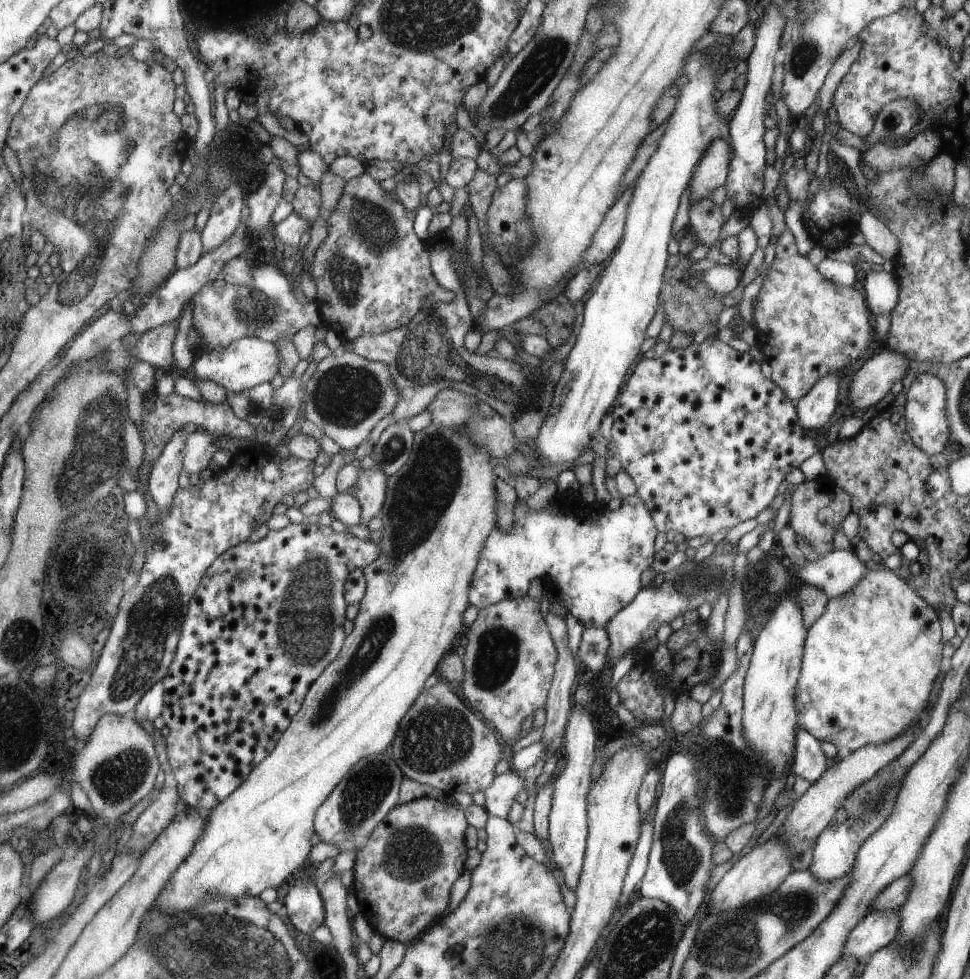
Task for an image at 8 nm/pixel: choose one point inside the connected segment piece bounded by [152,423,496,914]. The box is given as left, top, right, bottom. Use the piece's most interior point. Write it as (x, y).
(438, 510)

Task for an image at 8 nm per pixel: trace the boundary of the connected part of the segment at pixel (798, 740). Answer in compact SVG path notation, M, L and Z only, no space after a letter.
M801 726L795 730L795 747L791 771L796 776L815 782L828 766L819 742Z

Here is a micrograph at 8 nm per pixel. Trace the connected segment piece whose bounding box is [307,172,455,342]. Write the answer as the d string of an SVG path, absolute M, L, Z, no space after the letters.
M365 172L345 182L339 200L337 200L337 203L333 206L333 211L329 218L327 218L327 222L325 222L326 236L321 240L319 246L317 246L317 250L313 252L311 264L309 264L309 268L307 268L309 274L311 274L311 280L315 282L315 286L317 287L314 302L322 318L322 323L327 331L332 330L336 333L342 342L345 342L345 340L353 340L353 338L357 338L357 336L361 336L361 334L382 334L383 332L405 326L419 311L421 300L451 301L455 297L453 292L445 290L445 288L442 288L435 282L435 278L433 278L433 274L431 274L431 270L429 270L427 248L423 246L423 242L421 242L421 240L415 236L415 232L413 232L413 216L415 216L415 212L415 210L405 210L405 208L401 206L401 202L399 202L393 194L389 194L388 189L386 189L386 184L373 180L373 178Z

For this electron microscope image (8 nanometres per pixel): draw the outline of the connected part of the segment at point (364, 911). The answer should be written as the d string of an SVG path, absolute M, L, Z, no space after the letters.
M427 796L396 805L382 822L373 828L369 840L356 851L352 867L352 892L357 899L360 915L375 934L385 941L408 945L419 932L423 932L433 920L437 920L437 914L445 912L449 888L461 874L465 862L465 828L467 820L463 818L463 810L458 805Z

